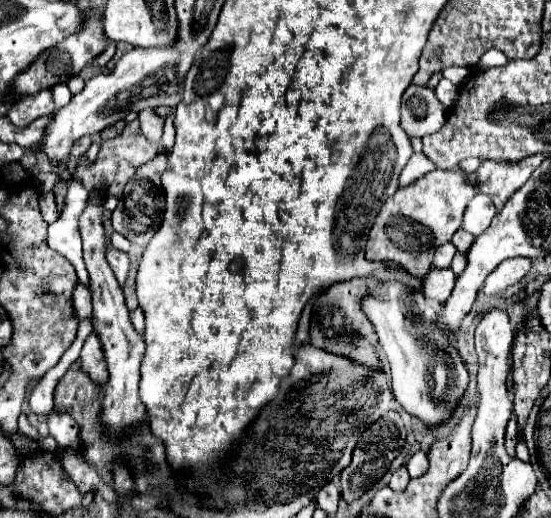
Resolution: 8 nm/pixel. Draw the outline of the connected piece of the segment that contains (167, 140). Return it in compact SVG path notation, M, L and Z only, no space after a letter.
M170 112L170 114L166 116L164 134L162 134L162 142L160 142L164 150L172 150L172 146L174 146L174 126L172 126L172 120L174 120L174 114Z

